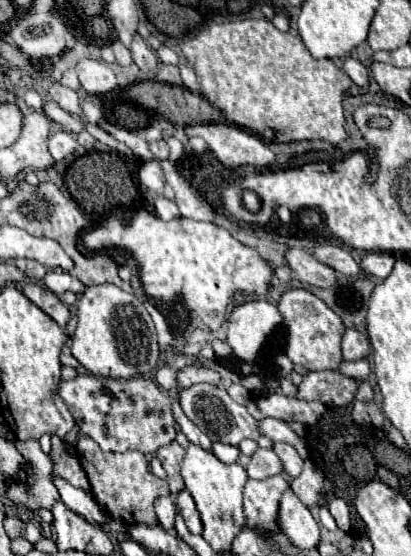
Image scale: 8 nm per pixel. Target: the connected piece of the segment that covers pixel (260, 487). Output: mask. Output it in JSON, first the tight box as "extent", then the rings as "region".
{"extent":[245,476,287,538],"region":[[[271,476],[265,480],[247,480],[245,484],[245,524],[259,532],[263,538],[269,538],[281,530],[279,526],[279,500],[287,490],[287,480],[283,476]]]}

